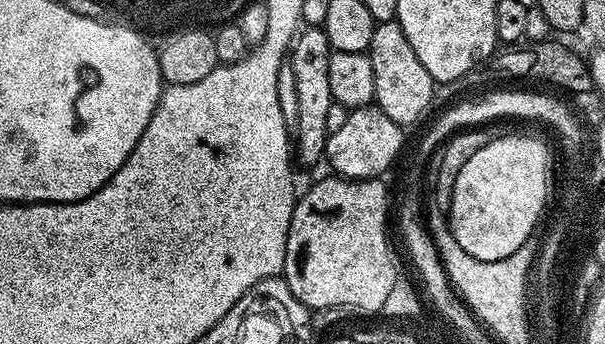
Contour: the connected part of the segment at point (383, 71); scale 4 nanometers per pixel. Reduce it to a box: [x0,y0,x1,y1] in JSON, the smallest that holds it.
[369,21,437,129]

